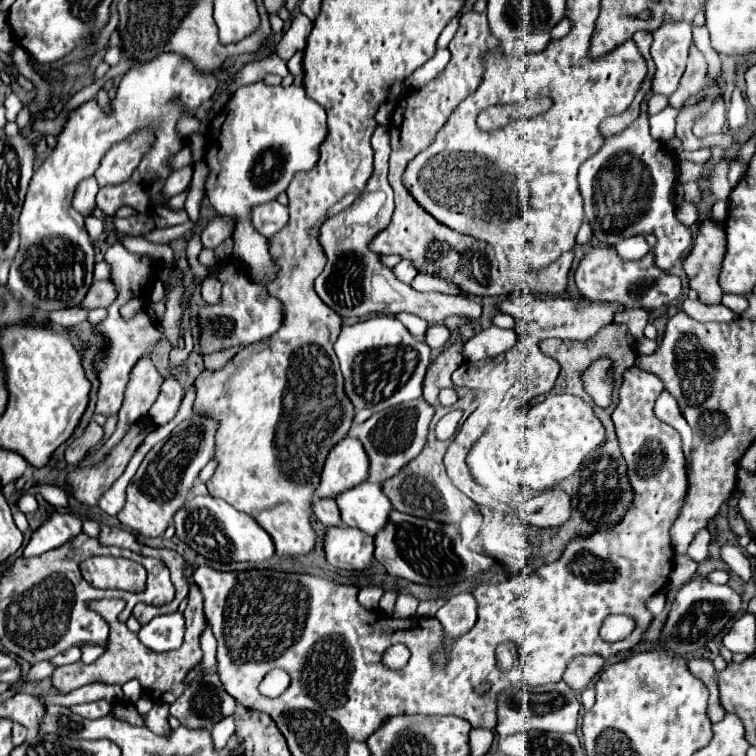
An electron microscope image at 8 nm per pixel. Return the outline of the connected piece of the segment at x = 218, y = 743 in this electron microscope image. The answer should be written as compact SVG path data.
M231 716L229 718L223 718L221 722L217 722L211 728L211 740L215 742L215 750L223 750L233 732L235 732L235 722L233 722Z

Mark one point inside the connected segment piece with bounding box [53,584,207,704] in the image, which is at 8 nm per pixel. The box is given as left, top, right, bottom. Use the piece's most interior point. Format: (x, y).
(162, 676)

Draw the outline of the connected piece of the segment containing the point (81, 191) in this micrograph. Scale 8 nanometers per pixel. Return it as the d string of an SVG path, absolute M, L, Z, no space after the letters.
M87 178L87 180L79 182L79 186L75 188L75 194L73 194L73 206L75 206L75 210L79 210L79 214L83 214L83 216L93 214L97 190L99 188L97 188L95 178Z

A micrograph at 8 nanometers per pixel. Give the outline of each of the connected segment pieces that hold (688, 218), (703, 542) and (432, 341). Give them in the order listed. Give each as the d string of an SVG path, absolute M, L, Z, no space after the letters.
M683 202L683 204L677 208L677 218L679 218L685 226L699 224L699 210L697 210L697 206L691 204L691 202Z
M701 530L697 536L695 536L695 540L691 542L691 546L689 546L689 550L687 550L687 556L691 558L691 560L695 560L695 562L703 562L705 558L707 558L707 548L709 548L709 532L707 530Z
M429 326L423 340L427 340L429 348L437 350L437 348L443 348L443 346L447 344L449 334L451 334L451 332L449 332L449 328L445 328L445 326Z

